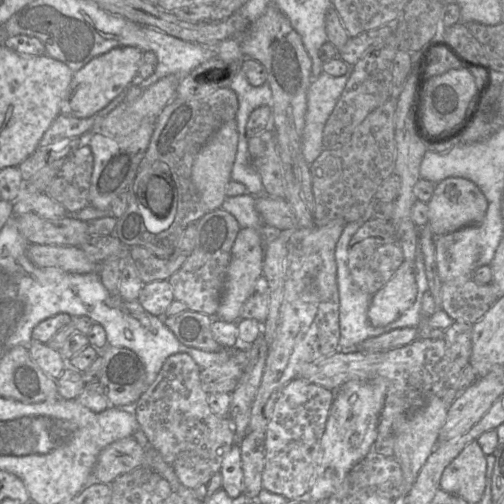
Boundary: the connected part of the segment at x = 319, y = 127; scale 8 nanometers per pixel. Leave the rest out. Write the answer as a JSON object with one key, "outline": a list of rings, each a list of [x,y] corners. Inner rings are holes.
{"outline":[[[348,66],[343,76],[334,77],[322,72],[311,81],[307,92],[307,110],[302,133],[302,153],[308,164],[323,151],[323,130],[352,73]]]}

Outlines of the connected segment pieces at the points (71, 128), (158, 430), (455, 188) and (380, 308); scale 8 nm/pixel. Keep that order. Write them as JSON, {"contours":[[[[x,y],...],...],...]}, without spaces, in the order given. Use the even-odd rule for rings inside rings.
{"contours":[[[[60,114],[46,130],[38,147],[46,147],[66,138],[80,138],[88,135],[95,125],[95,116],[75,118]]],[[[186,353],[169,356],[155,381],[133,407],[149,446],[162,455],[180,483],[190,490],[204,484],[221,470],[224,458],[237,442],[230,419],[218,417],[210,409],[207,403],[209,394],[203,390],[200,382],[201,370]]],[[[448,177],[435,185],[432,198],[427,206],[427,224],[436,236],[441,236],[471,224],[479,224],[486,214],[488,201],[480,188],[471,180]]],[[[404,260],[392,278],[373,295],[368,319],[374,327],[384,327],[409,309],[417,297],[414,263]]]]}

